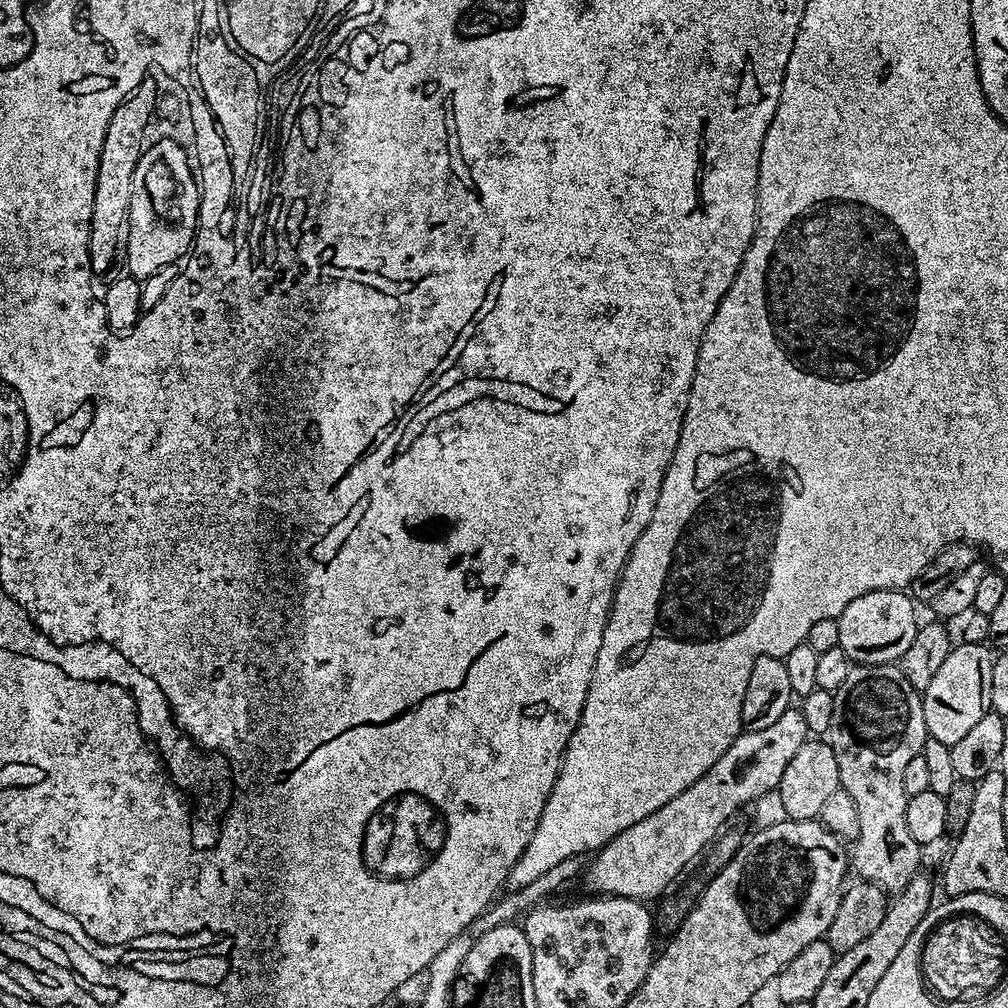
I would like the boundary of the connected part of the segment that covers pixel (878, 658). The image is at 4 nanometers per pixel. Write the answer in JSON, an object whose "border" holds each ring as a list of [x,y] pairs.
{"border":[[[886,589],[867,592],[852,602],[837,617],[839,646],[854,664],[888,664],[899,661],[919,628],[915,601],[905,591]]]}

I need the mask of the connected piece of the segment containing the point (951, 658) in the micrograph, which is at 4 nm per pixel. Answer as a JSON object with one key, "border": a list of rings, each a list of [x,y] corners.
{"border":[[[957,643],[942,662],[938,674],[922,694],[926,730],[931,739],[946,745],[958,743],[992,707],[990,702],[990,670],[993,653],[984,644]]]}

